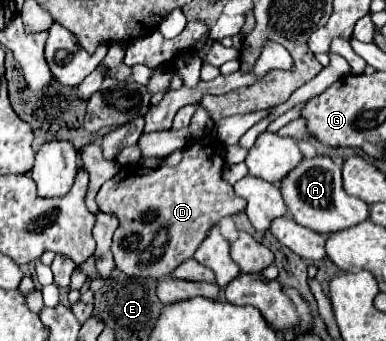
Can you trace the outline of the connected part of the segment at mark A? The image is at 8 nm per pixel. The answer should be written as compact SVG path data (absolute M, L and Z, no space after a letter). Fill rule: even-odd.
M327 155L303 157L299 165L281 179L279 191L287 205L287 213L299 225L315 229L319 233L335 233L337 229L351 227L357 221L365 221L369 217L369 205L359 197L345 193L341 181L341 167L335 165Z

